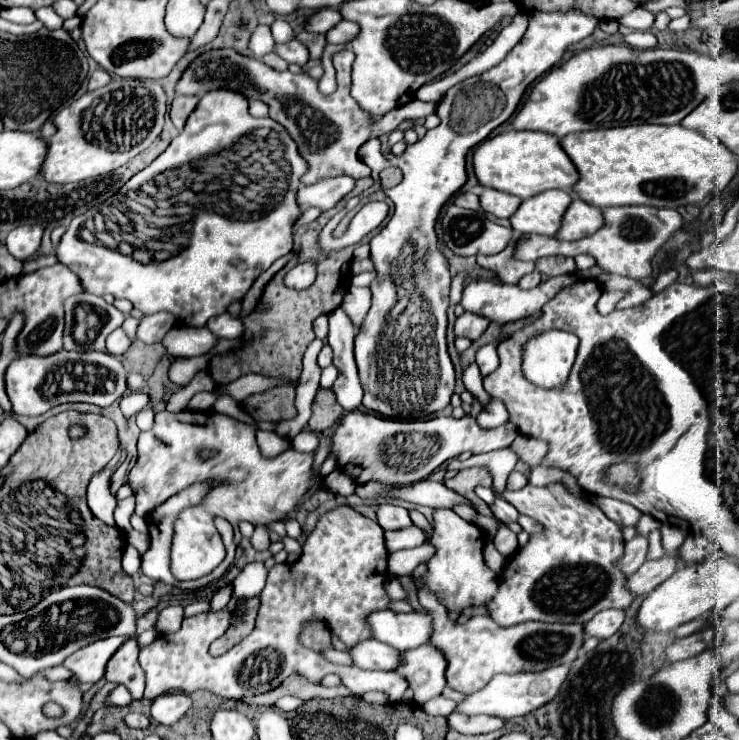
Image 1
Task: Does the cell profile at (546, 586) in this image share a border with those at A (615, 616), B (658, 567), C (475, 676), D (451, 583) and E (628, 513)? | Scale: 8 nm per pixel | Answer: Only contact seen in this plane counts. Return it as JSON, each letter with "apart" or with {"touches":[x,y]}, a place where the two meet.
{"A":{"touches":[603,610]},"B":{"touches":[627,589]},"C":{"touches":[532,620]},"D":{"touches":[495,593]},"E":{"touches":[604,514]}}

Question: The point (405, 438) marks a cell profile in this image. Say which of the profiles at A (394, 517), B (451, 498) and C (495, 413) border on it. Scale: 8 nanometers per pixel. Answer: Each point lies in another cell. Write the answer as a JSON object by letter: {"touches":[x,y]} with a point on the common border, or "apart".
{"A":"apart","B":{"touches":[420,480]},"C":{"touches":[489,429]}}

